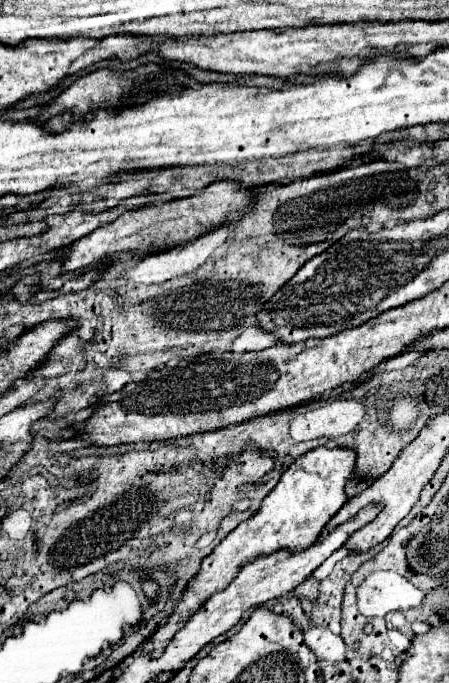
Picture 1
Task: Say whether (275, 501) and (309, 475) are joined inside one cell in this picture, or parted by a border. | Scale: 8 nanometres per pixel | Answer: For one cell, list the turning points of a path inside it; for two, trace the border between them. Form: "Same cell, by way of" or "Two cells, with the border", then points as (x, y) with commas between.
Same cell, by way of (277, 501)

